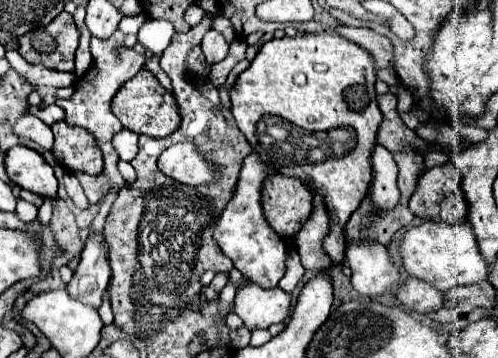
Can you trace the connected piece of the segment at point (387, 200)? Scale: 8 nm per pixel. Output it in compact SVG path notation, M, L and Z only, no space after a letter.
M377 145L373 151L373 211L391 211L399 201L399 189L397 189L397 165L393 161L393 153L389 153L383 145Z

